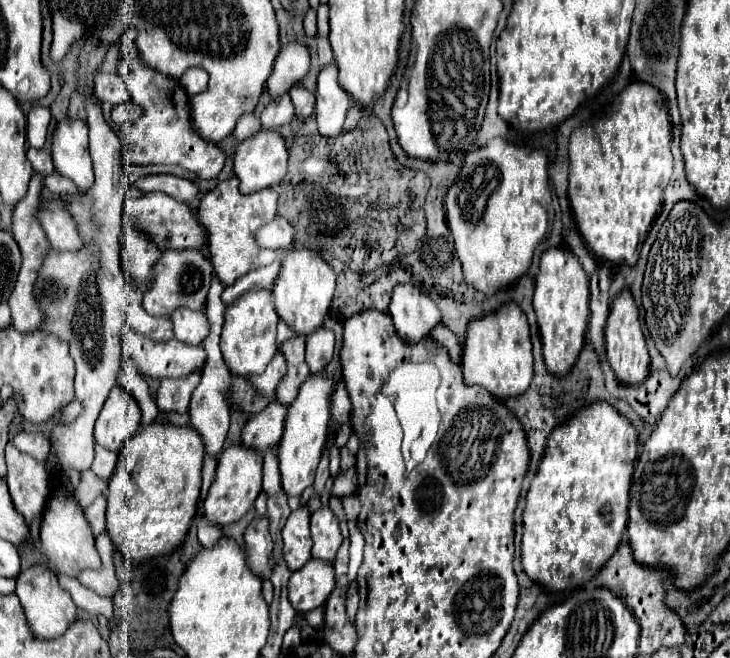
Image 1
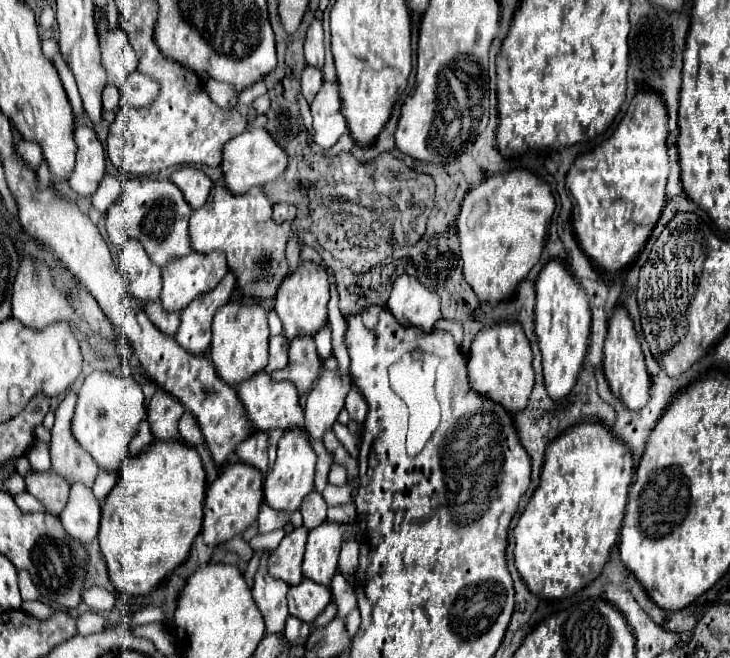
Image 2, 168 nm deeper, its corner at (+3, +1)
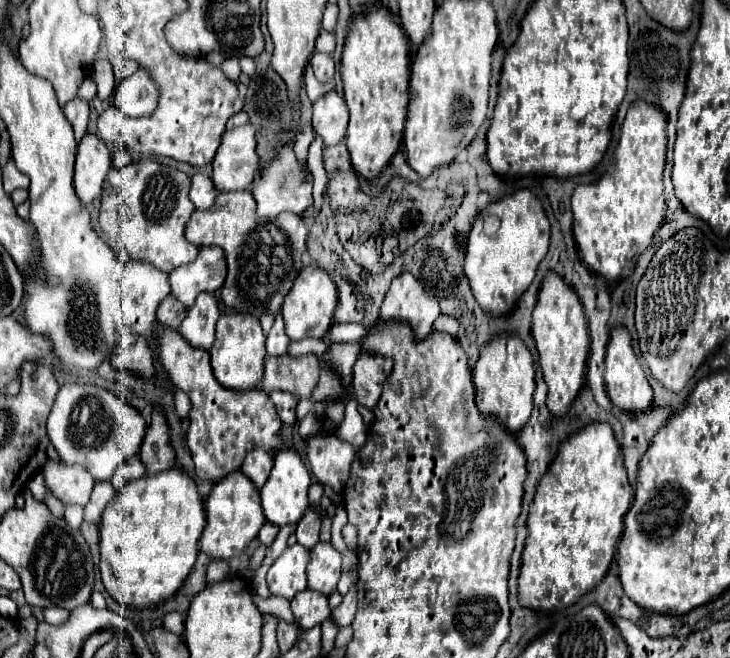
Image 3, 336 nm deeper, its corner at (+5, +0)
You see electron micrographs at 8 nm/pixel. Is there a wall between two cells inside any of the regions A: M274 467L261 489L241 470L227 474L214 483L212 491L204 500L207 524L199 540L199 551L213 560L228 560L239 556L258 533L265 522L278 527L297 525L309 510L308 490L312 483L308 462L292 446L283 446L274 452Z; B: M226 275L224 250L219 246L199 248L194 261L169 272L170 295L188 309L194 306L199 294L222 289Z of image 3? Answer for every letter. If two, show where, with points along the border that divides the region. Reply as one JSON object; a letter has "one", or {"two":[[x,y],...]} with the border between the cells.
{"A":{"two":[[260,489],[260,503],[263,515],[267,520]]},"B":"one"}

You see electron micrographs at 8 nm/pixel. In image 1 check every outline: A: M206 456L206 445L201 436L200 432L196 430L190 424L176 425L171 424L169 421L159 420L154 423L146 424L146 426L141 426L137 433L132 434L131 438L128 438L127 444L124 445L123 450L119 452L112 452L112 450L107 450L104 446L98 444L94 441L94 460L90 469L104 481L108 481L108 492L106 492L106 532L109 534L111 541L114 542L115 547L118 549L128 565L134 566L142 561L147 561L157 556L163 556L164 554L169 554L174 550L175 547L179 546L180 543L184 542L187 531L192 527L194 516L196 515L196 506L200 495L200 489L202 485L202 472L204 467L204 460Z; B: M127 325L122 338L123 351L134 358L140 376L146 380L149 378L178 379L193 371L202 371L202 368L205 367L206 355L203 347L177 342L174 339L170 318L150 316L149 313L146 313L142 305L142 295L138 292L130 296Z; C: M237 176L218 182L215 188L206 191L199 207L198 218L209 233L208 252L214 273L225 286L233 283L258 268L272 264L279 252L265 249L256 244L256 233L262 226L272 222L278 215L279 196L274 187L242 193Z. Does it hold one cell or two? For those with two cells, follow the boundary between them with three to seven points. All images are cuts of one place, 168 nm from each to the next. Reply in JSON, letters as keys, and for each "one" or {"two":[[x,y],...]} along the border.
{"A":{"two":[[118,452],[116,465],[108,480]]},"B":{"two":[[128,327],[154,340],[173,339]]},"C":"one"}

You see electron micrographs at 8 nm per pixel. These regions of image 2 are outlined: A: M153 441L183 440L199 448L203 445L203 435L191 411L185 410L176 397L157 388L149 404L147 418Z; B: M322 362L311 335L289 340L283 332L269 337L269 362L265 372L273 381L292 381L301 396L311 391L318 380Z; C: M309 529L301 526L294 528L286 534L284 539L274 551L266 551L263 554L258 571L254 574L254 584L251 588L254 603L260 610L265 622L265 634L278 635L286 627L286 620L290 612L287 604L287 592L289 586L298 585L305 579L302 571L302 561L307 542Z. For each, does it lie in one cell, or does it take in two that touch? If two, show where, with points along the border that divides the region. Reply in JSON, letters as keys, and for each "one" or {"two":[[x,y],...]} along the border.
{"A":{"two":[[185,410],[178,421],[178,431],[181,439]]},"B":{"two":[[289,340],[288,362],[286,366],[268,375]]},"C":{"two":[[270,551],[266,566],[267,570],[289,585]]}}

